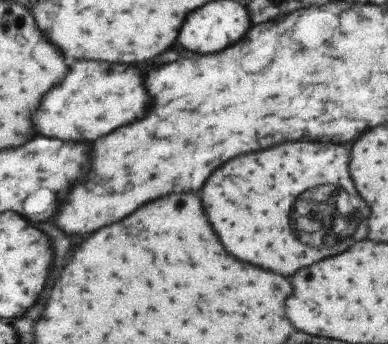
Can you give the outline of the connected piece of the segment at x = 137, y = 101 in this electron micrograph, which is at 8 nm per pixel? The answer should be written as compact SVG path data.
M76 62L64 82L50 90L34 114L34 128L48 138L94 142L112 130L142 120L152 102L136 66L108 64L108 62Z

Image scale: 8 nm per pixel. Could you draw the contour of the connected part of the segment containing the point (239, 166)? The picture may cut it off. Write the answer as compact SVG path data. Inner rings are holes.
M302 140L244 154L226 162L208 178L202 188L202 204L230 254L242 262L258 264L266 270L280 272L282 276L292 276L298 268L344 252L368 235L368 230L356 232L358 228L352 224L354 208L348 194L356 196L358 192L350 178L348 162L350 148L330 142ZM322 184L342 186L342 192ZM308 188L314 188L314 192L304 192Z

